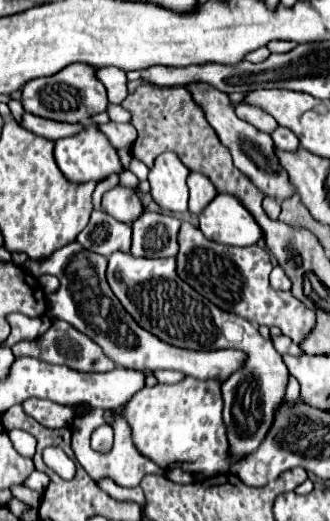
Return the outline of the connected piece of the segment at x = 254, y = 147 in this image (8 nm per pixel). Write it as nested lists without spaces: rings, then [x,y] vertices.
[[[189,83],[185,85],[185,89],[191,93],[193,101],[203,109],[209,125],[215,129],[219,141],[229,149],[231,157],[233,157],[233,165],[243,171],[265,195],[271,195],[275,199],[287,199],[295,193],[295,187],[291,185],[289,181],[289,175],[285,173],[285,169],[281,169],[281,165],[277,163],[277,157],[275,157],[275,151],[273,151],[273,139],[269,133],[263,133],[263,131],[257,131],[251,123],[245,123],[241,121],[233,107],[231,107],[231,101],[229,101],[229,95],[225,91],[219,91],[211,85],[205,85],[205,83]]]

